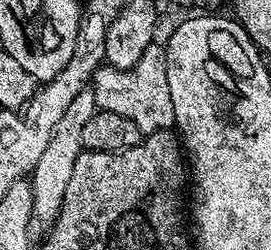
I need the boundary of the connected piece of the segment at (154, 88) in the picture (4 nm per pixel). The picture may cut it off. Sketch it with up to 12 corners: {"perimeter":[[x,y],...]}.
{"perimeter":[[149,44],[125,72],[98,68],[100,111],[143,134],[174,127],[165,50]]}

